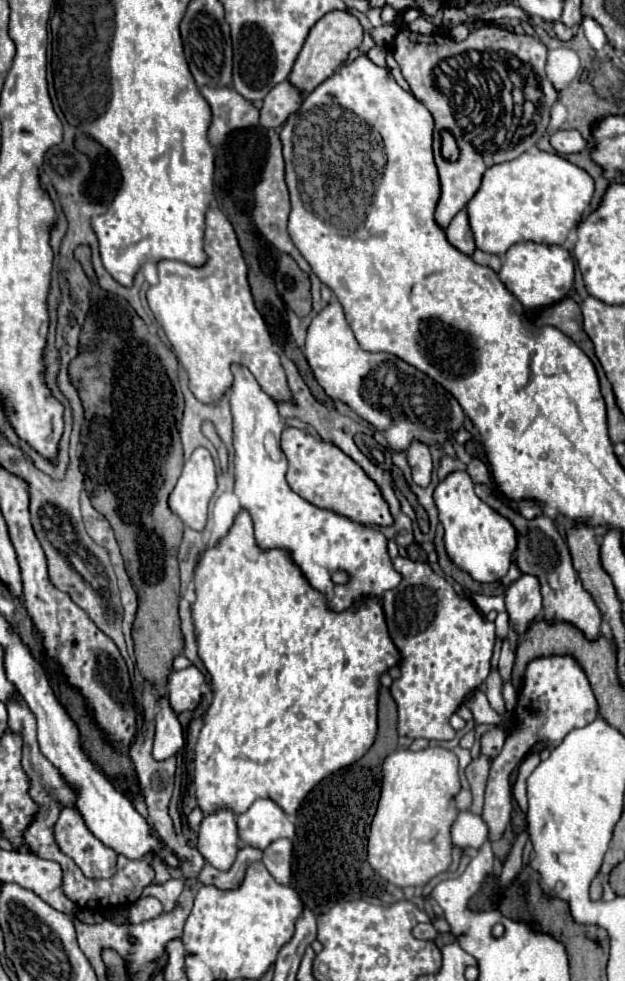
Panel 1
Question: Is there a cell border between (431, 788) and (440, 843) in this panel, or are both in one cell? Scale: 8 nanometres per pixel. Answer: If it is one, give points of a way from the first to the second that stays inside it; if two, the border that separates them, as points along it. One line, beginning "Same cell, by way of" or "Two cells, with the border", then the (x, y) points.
Same cell, by way of (441, 839)

